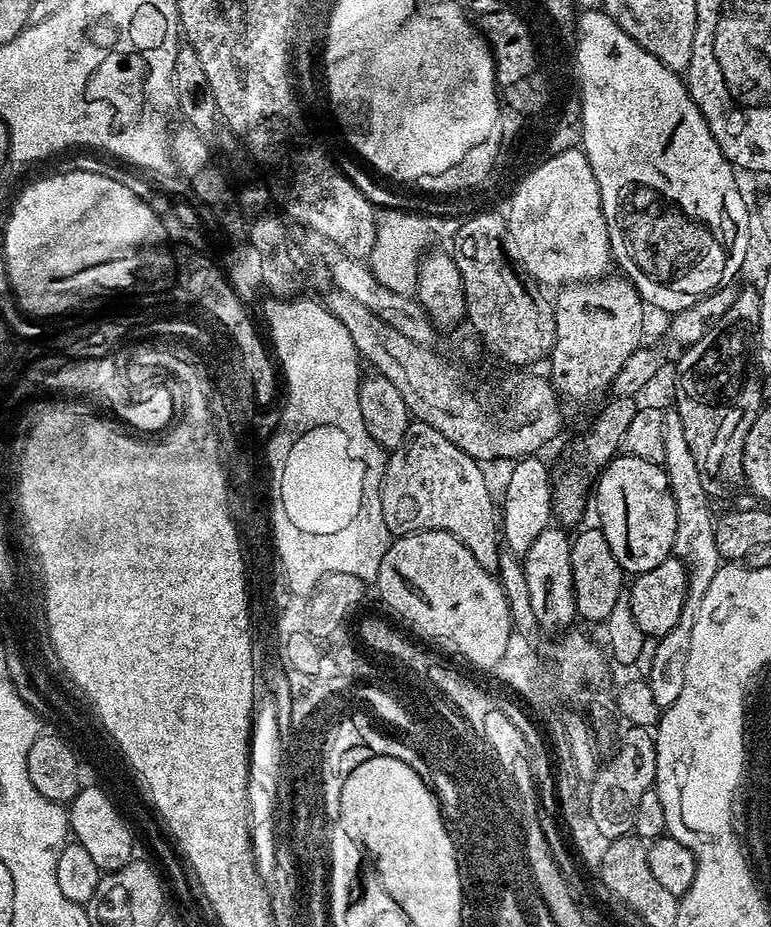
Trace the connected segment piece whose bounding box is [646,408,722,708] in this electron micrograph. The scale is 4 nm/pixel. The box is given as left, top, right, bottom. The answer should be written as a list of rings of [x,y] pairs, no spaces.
[[[674,408],[667,409],[664,412],[663,430],[665,433],[666,458],[662,466],[670,482],[671,493],[674,494],[675,514],[678,515],[672,551],[673,557],[683,562],[684,568],[687,570],[688,582],[686,599],[682,604],[678,621],[675,622],[669,634],[657,639],[656,652],[650,670],[646,675],[654,702],[661,708],[676,701],[682,692],[694,623],[702,611],[702,601],[706,596],[707,587],[710,586],[711,579],[714,578],[714,574],[717,573],[722,564],[715,542],[712,499],[702,487],[702,478],[699,477],[697,462],[694,461],[694,454],[691,453],[690,444],[686,440],[681,416]]]

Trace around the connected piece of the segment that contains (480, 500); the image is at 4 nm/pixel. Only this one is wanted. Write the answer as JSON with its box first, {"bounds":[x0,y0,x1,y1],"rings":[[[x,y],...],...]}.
{"bounds":[380,423,499,574],"rings":[[[409,423],[406,438],[391,449],[380,487],[382,518],[393,537],[410,532],[449,532],[478,558],[487,572],[496,574],[499,564],[498,504],[492,501],[482,464],[464,453],[434,427]]]}

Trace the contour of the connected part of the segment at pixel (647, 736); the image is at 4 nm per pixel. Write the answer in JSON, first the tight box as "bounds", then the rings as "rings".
{"bounds":[592,728,656,836],"rings":[[[639,728],[628,734],[624,748],[609,769],[600,774],[593,788],[592,814],[600,831],[608,836],[629,835],[633,831],[636,807],[642,794],[654,788],[656,782],[656,738],[649,729]]]}

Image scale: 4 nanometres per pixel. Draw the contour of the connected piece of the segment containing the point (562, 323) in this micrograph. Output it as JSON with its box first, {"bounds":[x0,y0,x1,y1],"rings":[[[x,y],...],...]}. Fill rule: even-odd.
{"bounds":[550,274,644,401],"rings":[[[620,274],[585,280],[583,284],[566,284],[557,292],[556,341],[550,357],[552,387],[565,401],[588,400],[599,392],[607,393],[615,375],[644,340],[644,299],[632,281]]]}

